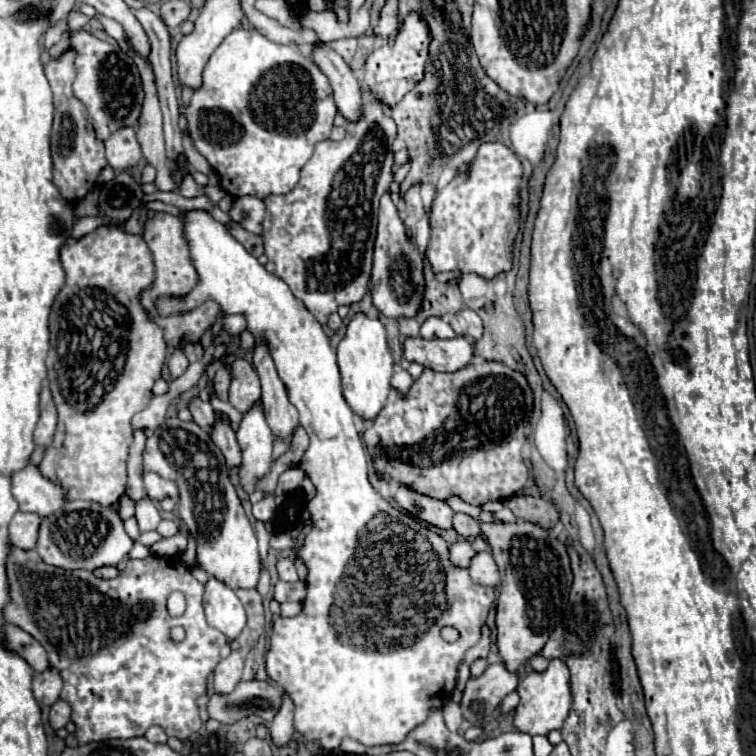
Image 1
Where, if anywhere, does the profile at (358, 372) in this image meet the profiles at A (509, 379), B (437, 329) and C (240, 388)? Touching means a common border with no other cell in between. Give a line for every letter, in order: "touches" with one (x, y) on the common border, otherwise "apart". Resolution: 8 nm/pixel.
A: touches (384, 404)
B: apart
C: apart

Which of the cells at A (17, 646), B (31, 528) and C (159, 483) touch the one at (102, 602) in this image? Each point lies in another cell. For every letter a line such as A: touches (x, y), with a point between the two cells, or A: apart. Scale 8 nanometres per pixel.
A: touches (32, 637)
B: touches (22, 549)
C: apart

